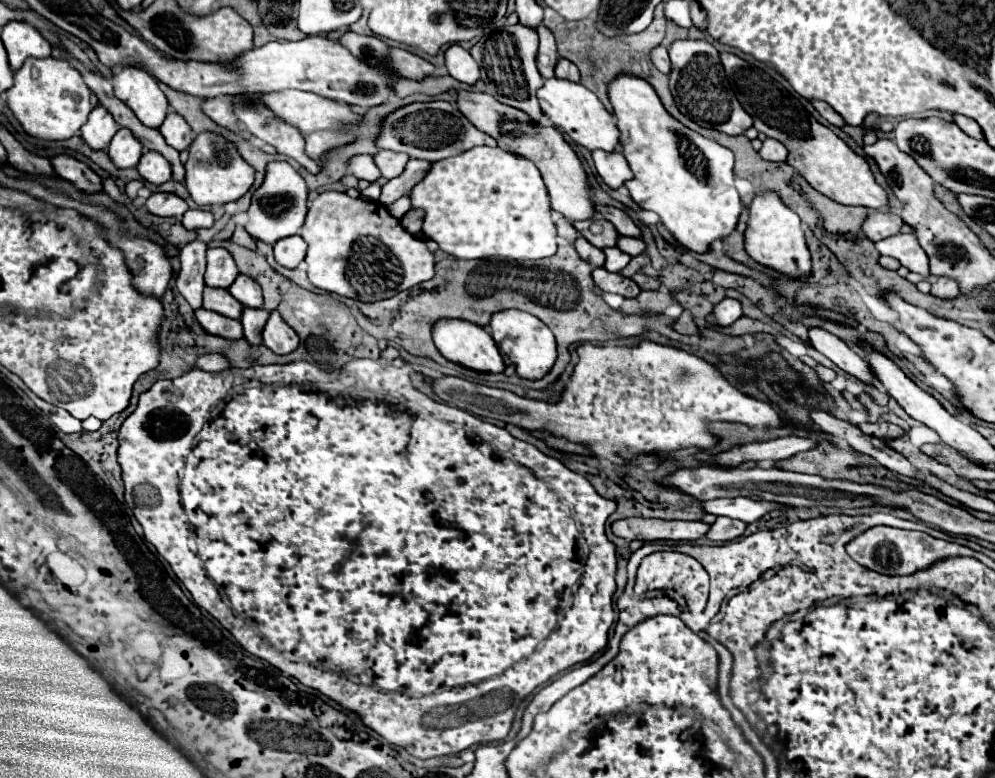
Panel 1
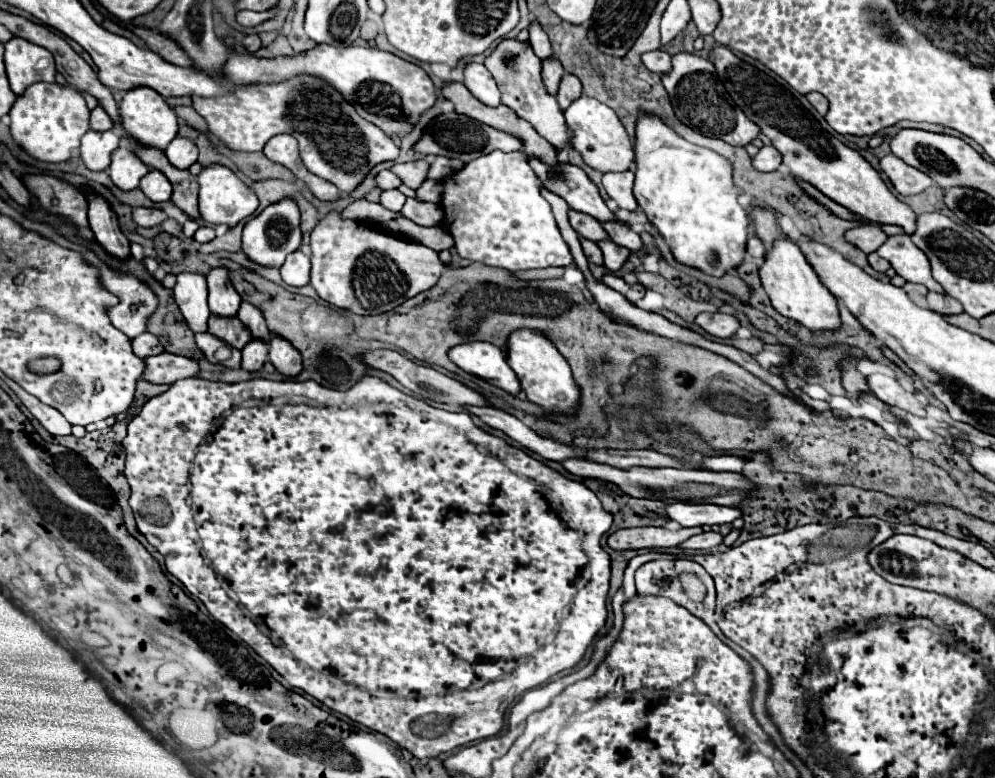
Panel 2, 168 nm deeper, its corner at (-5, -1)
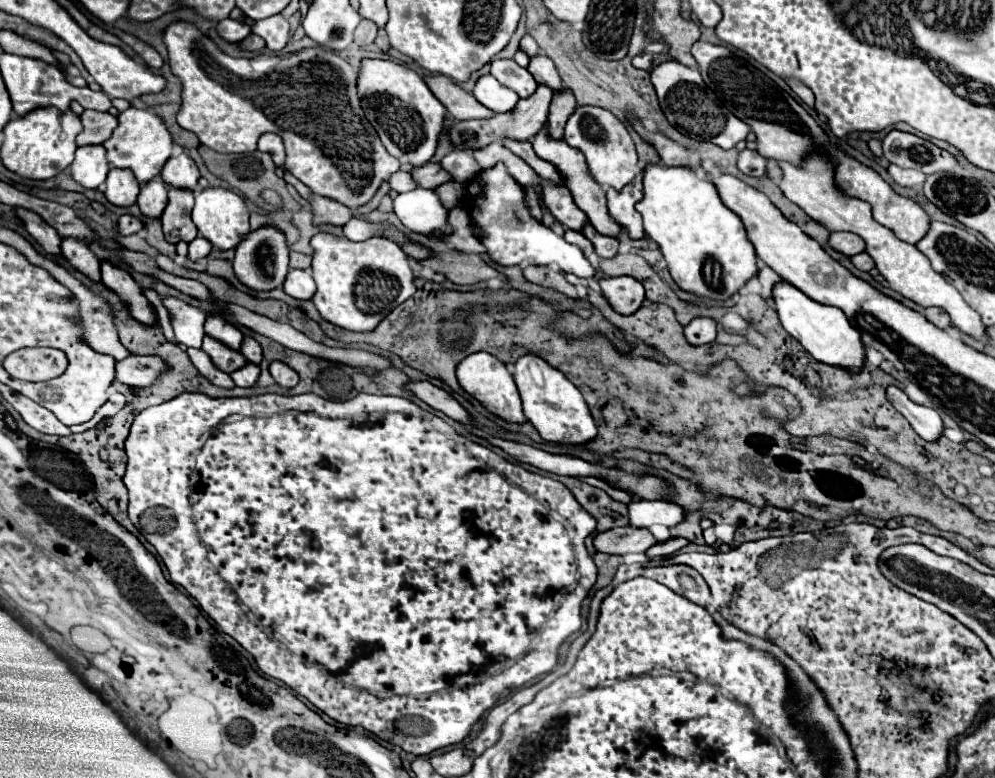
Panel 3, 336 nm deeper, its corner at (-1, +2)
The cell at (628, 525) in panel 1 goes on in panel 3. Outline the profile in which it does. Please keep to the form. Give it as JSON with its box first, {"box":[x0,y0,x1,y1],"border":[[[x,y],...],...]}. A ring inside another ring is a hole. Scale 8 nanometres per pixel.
{"box":[593,525,657,555],"border":[[[633,525],[627,527],[615,527],[603,533],[597,533],[593,545],[597,551],[611,553],[611,555],[623,555],[623,553],[645,553],[649,547],[653,547],[657,539],[651,535],[649,529],[639,529]]]}

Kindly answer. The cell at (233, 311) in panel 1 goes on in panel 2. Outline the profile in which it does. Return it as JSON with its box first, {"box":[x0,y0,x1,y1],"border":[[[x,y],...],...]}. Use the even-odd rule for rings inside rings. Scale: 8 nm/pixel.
{"box":[209,318,251,350],"border":[[[209,318],[209,334],[217,336],[219,340],[225,340],[231,348],[243,350],[245,344],[249,344],[251,334],[249,330],[239,322],[239,318]]]}

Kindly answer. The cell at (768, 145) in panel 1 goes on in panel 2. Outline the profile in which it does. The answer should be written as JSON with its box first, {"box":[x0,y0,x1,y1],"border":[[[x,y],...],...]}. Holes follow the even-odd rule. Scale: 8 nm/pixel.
{"box":[753,146,781,172],"border":[[[763,146],[757,156],[753,156],[753,168],[759,172],[775,172],[781,166],[781,154],[773,146]]]}

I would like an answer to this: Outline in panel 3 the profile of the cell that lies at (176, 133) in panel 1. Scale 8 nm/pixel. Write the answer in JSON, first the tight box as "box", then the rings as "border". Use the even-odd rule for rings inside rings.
{"box":[161,153,199,189],"border":[[[179,153],[177,157],[169,157],[169,161],[163,165],[161,177],[167,185],[195,189],[199,179],[199,169],[187,153]]]}

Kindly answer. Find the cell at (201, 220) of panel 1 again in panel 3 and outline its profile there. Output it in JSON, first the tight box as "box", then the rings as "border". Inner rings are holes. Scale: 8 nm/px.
{"box":[189,237,211,259],"border":[[[195,237],[189,243],[189,259],[199,259],[199,257],[207,257],[211,251],[211,243],[205,237]]]}

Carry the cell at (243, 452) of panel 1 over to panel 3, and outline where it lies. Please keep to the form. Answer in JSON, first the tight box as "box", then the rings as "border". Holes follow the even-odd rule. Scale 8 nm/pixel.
{"box":[123,393,597,755],"border":[[[181,393],[177,399],[173,397],[163,405],[147,407],[137,413],[129,437],[125,439],[125,453],[127,471],[123,483],[129,489],[129,519],[157,549],[171,581],[181,585],[223,633],[241,643],[255,657],[265,675],[293,687],[295,693],[309,699],[335,721],[363,727],[413,755],[429,755],[435,749],[465,741],[473,725],[479,723],[481,715],[489,711],[497,699],[555,669],[559,647],[569,635],[581,629],[581,605],[597,581],[597,567],[585,547],[585,537],[595,531],[597,521],[561,481],[509,463],[495,451],[459,435],[443,419],[433,417],[403,397],[357,393],[349,401],[331,401],[315,393],[265,393],[255,397],[215,399],[205,393]]]}

